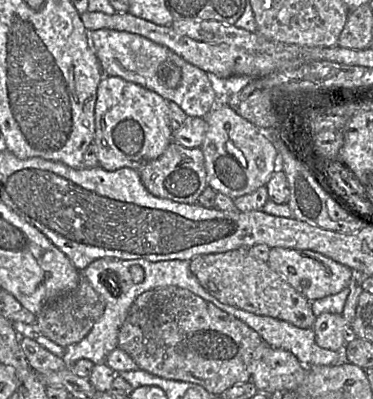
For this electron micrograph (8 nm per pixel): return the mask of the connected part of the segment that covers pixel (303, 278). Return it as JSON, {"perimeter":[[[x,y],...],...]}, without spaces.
{"perimeter":[[[271,248],[267,264],[310,302],[339,293],[349,285],[352,277],[351,268],[311,250]]]}

